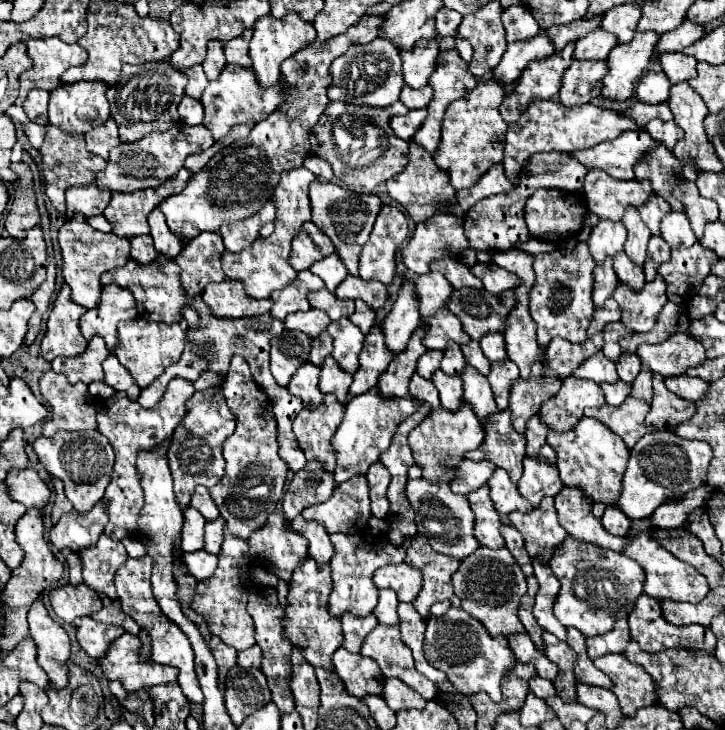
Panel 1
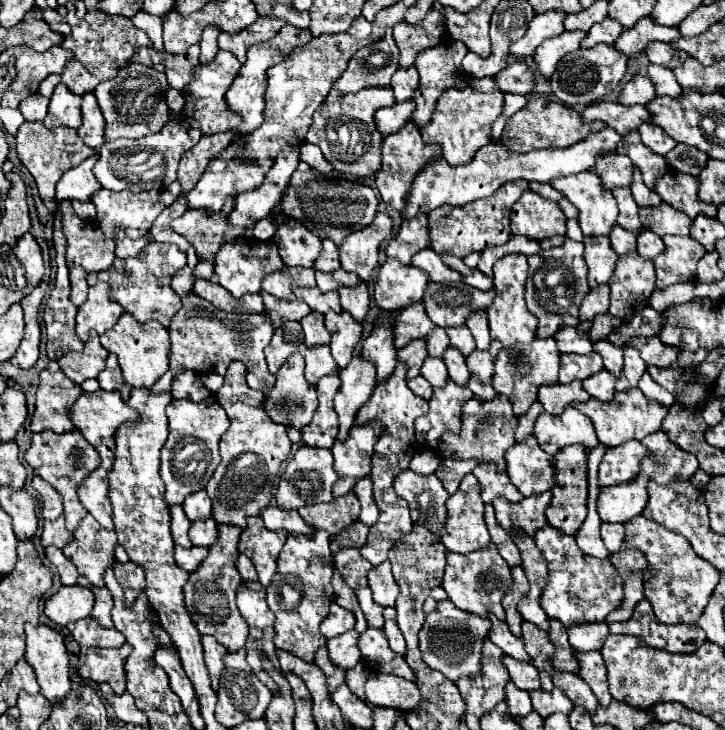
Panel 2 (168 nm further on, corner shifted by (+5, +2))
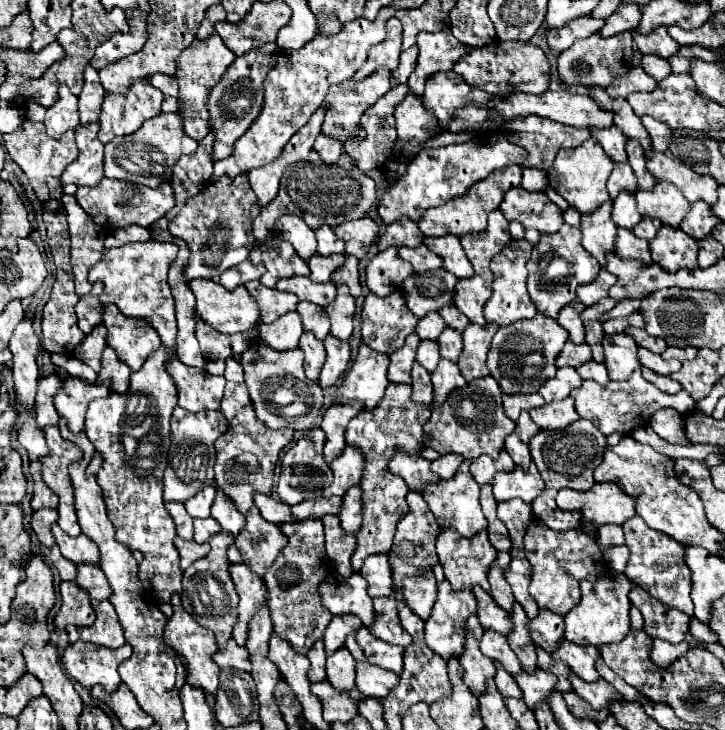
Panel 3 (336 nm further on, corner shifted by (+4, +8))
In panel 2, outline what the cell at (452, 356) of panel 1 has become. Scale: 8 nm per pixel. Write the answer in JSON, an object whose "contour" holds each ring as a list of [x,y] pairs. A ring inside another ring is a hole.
{"contour":[[[435,327],[435,331],[431,331],[431,335],[427,335],[425,341],[427,341],[427,351],[431,357],[443,357],[445,349],[449,347],[447,333],[441,327]]]}

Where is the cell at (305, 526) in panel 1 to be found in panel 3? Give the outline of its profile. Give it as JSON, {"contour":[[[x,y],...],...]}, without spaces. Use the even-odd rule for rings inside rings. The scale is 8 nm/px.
{"contour":[[[256,493],[256,495],[254,495],[254,505],[258,505],[262,517],[268,519],[270,523],[282,525],[284,521],[296,521],[296,519],[292,517],[292,513],[288,513],[288,505],[284,505],[282,501],[276,501],[276,499],[270,497],[270,495]]]}

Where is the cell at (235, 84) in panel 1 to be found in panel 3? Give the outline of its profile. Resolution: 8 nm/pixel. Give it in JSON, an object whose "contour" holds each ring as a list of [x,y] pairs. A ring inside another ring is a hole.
{"contour":[[[212,33],[208,39],[194,39],[190,47],[186,47],[180,57],[176,59],[176,81],[180,85],[180,95],[178,95],[178,115],[182,117],[182,125],[186,133],[200,141],[208,133],[208,111],[206,111],[206,101],[210,89],[220,81],[228,65],[232,63],[236,55],[224,45],[224,41]]]}

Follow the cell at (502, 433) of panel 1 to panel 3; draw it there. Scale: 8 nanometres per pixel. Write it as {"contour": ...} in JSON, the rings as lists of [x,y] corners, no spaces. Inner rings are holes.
{"contour":[[[488,375],[484,379],[468,383],[462,389],[454,389],[442,405],[432,403],[432,415],[424,425],[424,447],[432,447],[440,455],[456,453],[464,459],[476,459],[484,453],[498,457],[504,447],[504,437],[514,429],[514,421],[504,413],[500,395],[500,387]]]}

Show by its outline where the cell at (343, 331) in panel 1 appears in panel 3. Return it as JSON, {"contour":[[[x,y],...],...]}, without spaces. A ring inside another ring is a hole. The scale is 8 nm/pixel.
{"contour":[[[336,285],[336,299],[326,307],[326,313],[332,321],[332,335],[346,341],[354,329],[354,297],[350,295],[346,285]]]}

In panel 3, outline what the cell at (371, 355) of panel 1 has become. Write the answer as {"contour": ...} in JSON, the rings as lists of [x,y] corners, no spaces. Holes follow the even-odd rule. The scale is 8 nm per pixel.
{"contour":[[[350,401],[344,405],[330,405],[324,413],[320,429],[326,433],[326,445],[324,445],[324,461],[332,463],[336,457],[342,455],[346,443],[344,443],[344,429],[346,423],[356,417],[356,413],[362,411],[362,405],[358,401]]]}

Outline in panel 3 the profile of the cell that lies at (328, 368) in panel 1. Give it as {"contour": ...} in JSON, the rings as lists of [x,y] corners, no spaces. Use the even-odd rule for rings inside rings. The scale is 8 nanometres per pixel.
{"contour":[[[302,333],[300,337],[300,345],[298,345],[304,353],[306,353],[306,359],[304,359],[304,369],[306,369],[306,377],[312,379],[312,381],[318,381],[320,377],[320,369],[326,361],[326,351],[324,351],[324,343],[316,337],[312,337],[312,333]]]}

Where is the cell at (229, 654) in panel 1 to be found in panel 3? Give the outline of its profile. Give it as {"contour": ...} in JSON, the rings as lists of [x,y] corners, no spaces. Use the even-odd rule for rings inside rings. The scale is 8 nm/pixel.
{"contour":[[[174,593],[172,599],[170,599],[170,605],[174,609],[172,617],[168,619],[166,627],[164,627],[164,643],[168,647],[172,647],[178,655],[182,655],[186,659],[186,683],[190,687],[196,687],[196,689],[202,689],[204,693],[216,693],[218,689],[218,673],[220,673],[220,667],[212,661],[212,653],[218,651],[216,647],[216,641],[212,637],[212,631],[202,627],[180,603],[180,595]]]}

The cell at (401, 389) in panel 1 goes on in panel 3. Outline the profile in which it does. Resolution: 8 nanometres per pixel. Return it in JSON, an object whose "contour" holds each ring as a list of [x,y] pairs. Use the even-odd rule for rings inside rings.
{"contour":[[[388,385],[384,399],[372,411],[358,413],[346,427],[346,445],[358,449],[366,459],[360,481],[362,527],[356,533],[356,551],[350,559],[354,571],[362,567],[368,555],[390,551],[396,523],[400,521],[400,517],[404,517],[404,513],[408,513],[408,485],[386,469],[388,457],[392,457],[396,449],[408,449],[408,453],[418,453],[422,449],[422,427],[428,421],[428,405],[412,405],[412,401],[408,401],[410,395],[410,385]]]}

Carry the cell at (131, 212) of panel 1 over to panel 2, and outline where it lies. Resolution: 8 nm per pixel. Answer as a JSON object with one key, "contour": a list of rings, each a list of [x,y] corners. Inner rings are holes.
{"contour":[[[173,181],[169,185],[163,185],[163,187],[157,187],[157,189],[151,189],[151,191],[141,191],[141,193],[131,193],[127,189],[125,191],[99,189],[99,191],[95,191],[95,195],[91,195],[91,201],[97,207],[97,225],[99,225],[99,229],[105,233],[105,237],[117,241],[121,237],[139,239],[145,233],[149,233],[157,215],[167,205],[171,205],[179,195],[181,195],[181,185],[179,185],[179,181]]]}

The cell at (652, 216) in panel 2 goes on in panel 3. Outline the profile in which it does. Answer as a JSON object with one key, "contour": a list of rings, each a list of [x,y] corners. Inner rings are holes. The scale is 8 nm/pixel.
{"contour":[[[658,181],[650,191],[638,189],[636,201],[642,217],[654,217],[660,219],[664,225],[672,225],[672,227],[680,227],[684,213],[688,213],[690,209],[690,203],[668,181]]]}

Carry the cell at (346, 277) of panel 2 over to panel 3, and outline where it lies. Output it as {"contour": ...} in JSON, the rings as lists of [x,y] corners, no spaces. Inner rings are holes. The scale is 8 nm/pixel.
{"contour":[[[312,255],[308,259],[308,267],[310,267],[310,279],[316,283],[328,283],[330,281],[330,273],[334,269],[338,269],[344,263],[344,255]]]}

